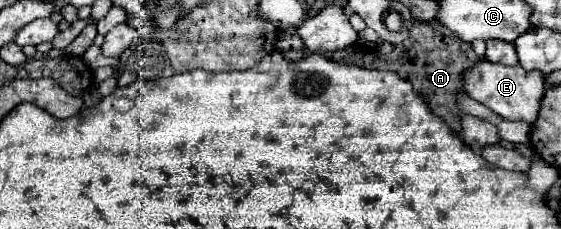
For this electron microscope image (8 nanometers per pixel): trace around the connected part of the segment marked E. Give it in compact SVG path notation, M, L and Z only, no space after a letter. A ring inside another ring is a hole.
M481 58L463 74L463 92L505 120L525 120L533 124L539 112L539 102L543 98L543 82L545 78L537 70L527 72L521 66L503 66Z

